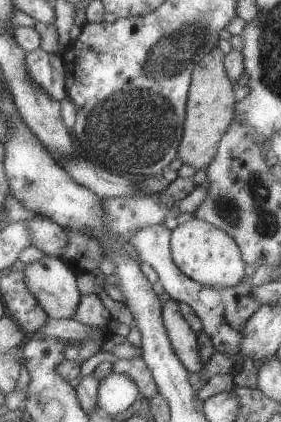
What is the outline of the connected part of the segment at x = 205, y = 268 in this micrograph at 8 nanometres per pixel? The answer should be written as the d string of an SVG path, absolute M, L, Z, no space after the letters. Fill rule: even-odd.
M194 218L171 230L172 259L179 270L199 284L215 288L233 288L246 277L246 264L239 245L214 224Z

